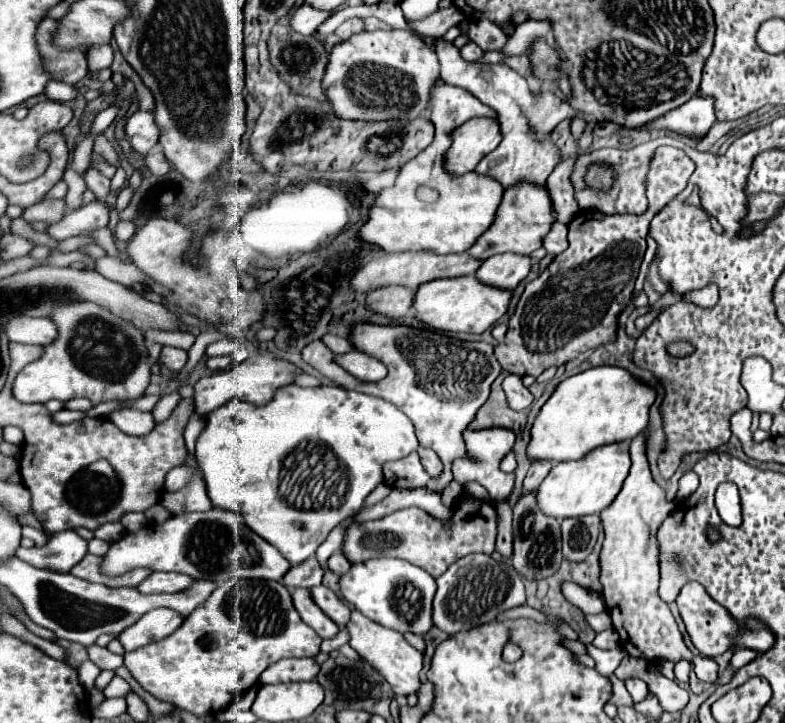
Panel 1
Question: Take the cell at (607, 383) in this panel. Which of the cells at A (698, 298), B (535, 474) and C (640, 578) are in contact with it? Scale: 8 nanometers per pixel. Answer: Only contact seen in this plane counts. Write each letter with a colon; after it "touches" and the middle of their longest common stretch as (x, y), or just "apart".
A: apart
B: touches (544, 460)
C: touches (637, 436)

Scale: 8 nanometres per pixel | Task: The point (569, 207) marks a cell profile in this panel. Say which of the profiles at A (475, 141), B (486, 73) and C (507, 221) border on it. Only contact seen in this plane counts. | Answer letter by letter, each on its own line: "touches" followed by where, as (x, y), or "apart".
A: apart
B: touches (551, 172)
C: touches (550, 200)

